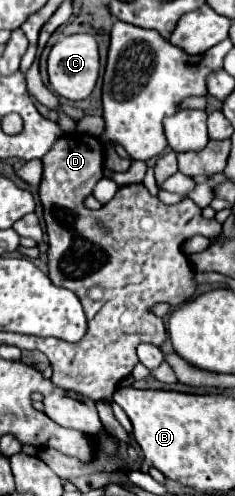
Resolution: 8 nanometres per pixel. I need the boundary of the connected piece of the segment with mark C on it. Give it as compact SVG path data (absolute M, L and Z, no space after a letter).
M73 34L61 38L49 52L47 74L49 74L49 86L55 94L67 100L85 100L93 92L93 86L99 76L99 54L95 38L91 34Z

